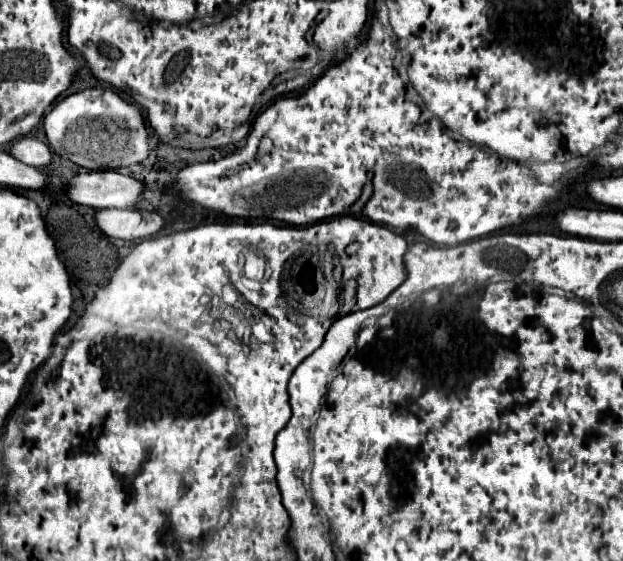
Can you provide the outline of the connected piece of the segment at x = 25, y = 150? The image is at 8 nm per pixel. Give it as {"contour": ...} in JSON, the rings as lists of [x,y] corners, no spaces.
{"contour":[[[20,138],[20,140],[16,140],[12,144],[10,152],[20,162],[36,166],[36,168],[48,166],[52,162],[52,158],[54,158],[54,152],[50,150],[50,146],[46,146],[38,138]]]}

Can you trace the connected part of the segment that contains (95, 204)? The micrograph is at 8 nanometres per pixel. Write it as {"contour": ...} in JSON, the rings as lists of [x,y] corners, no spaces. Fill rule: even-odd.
{"contour":[[[114,170],[86,172],[72,178],[68,196],[76,204],[92,208],[132,208],[140,202],[146,184]]]}

